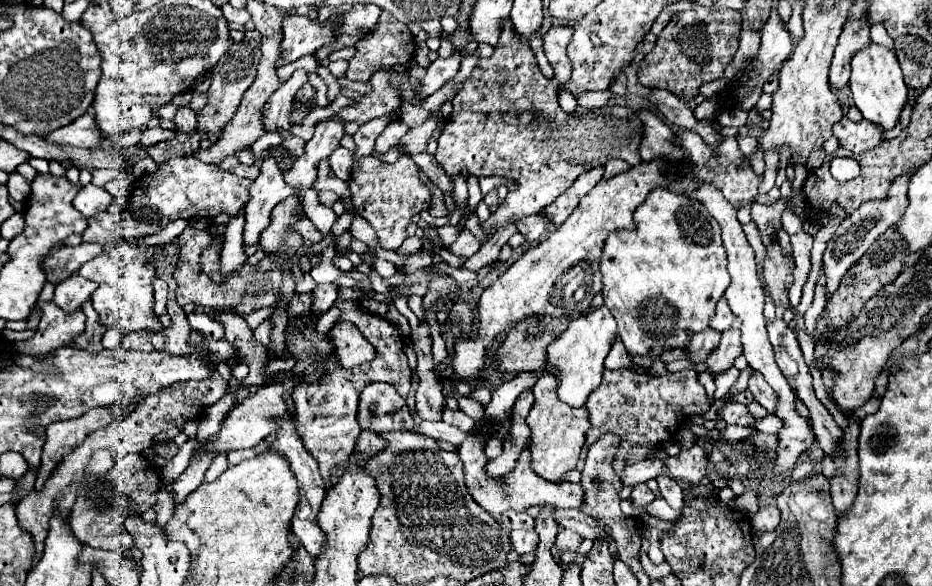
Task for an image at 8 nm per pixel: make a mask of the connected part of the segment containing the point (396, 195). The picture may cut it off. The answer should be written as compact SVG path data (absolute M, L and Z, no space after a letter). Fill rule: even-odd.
M402 153L390 165L382 163L372 155L356 159L348 185L352 191L352 203L376 231L378 245L382 249L398 249L406 239L406 227L412 221L412 217L420 211L434 207L432 191L418 179L418 167L406 153Z

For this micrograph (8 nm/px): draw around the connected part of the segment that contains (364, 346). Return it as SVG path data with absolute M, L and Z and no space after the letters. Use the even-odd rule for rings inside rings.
M336 323L330 331L336 345L336 357L342 367L354 367L364 361L372 361L374 347L360 335L352 323Z

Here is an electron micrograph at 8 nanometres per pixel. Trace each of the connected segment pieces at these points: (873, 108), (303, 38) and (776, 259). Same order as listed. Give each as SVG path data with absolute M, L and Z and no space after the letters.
M872 43L868 49L862 49L852 57L852 77L850 77L850 91L856 107L860 109L862 117L880 125L884 131L894 129L896 121L908 99L908 87L902 79L902 69L894 51Z
M288 17L282 21L282 43L280 43L280 61L278 67L298 61L304 55L312 55L322 45L328 45L336 39L330 21L320 25L308 17Z
M772 241L766 247L766 257L764 257L762 267L764 267L762 275L764 275L766 291L770 293L772 301L776 305L790 307L788 289L790 289L790 285L794 281L794 275L792 275L794 259L792 259L792 255L784 255L780 243L778 241Z

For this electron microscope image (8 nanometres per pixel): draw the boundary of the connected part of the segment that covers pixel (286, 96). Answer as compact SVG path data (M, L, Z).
M298 69L272 97L268 99L268 105L264 105L264 129L266 131L286 131L290 129L290 109L292 99L298 93L298 89L308 81L308 71Z

